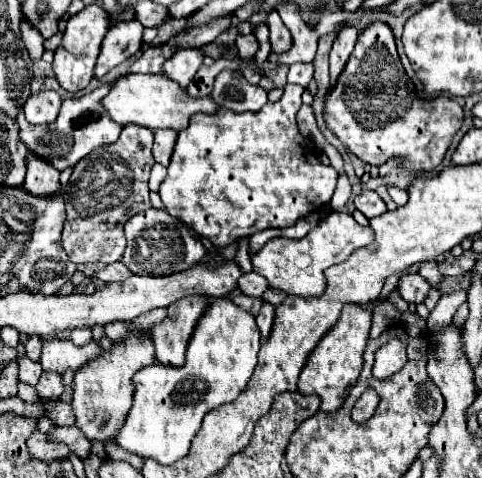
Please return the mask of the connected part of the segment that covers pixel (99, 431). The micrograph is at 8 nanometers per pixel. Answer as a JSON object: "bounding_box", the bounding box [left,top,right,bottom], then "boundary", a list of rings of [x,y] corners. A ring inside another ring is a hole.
{"bounding_box":[73,332,155,442],"boundary":[[[131,332],[131,336],[125,342],[115,344],[111,352],[103,352],[97,360],[83,366],[83,370],[75,374],[75,392],[73,392],[73,410],[77,416],[75,426],[83,430],[89,440],[99,440],[99,442],[115,440],[115,434],[121,428],[121,422],[125,422],[125,414],[129,414],[129,406],[133,406],[133,390],[135,390],[133,376],[135,372],[139,372],[145,366],[151,366],[153,362],[155,362],[155,348],[153,348],[151,336]]]}

